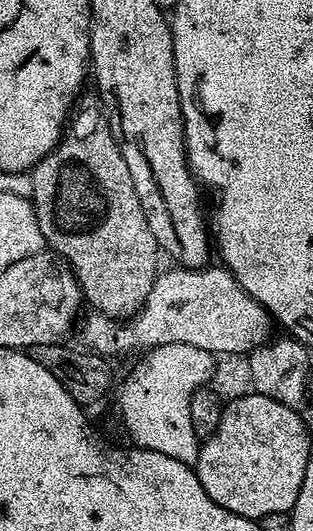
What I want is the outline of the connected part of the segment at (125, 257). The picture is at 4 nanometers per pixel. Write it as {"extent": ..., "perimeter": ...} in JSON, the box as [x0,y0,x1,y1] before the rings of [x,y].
{"extent":[30,98,158,321],"perimeter":[[[93,98],[94,100],[86,99],[75,108],[74,114],[69,118],[64,133],[60,136],[60,142],[57,143],[55,149],[30,172],[32,177],[32,208],[36,211],[38,225],[42,229],[45,244],[72,268],[72,272],[75,273],[76,280],[80,285],[81,296],[86,300],[87,306],[89,303],[92,309],[95,309],[99,314],[109,316],[114,320],[127,321],[140,310],[154,285],[158,274],[158,268],[156,268],[158,248],[154,233],[150,233],[150,225],[146,225],[146,213],[142,213],[142,201],[138,201],[138,193],[134,193],[134,181],[130,181],[130,169],[120,152],[117,132],[108,124],[105,108],[95,98]]]}

